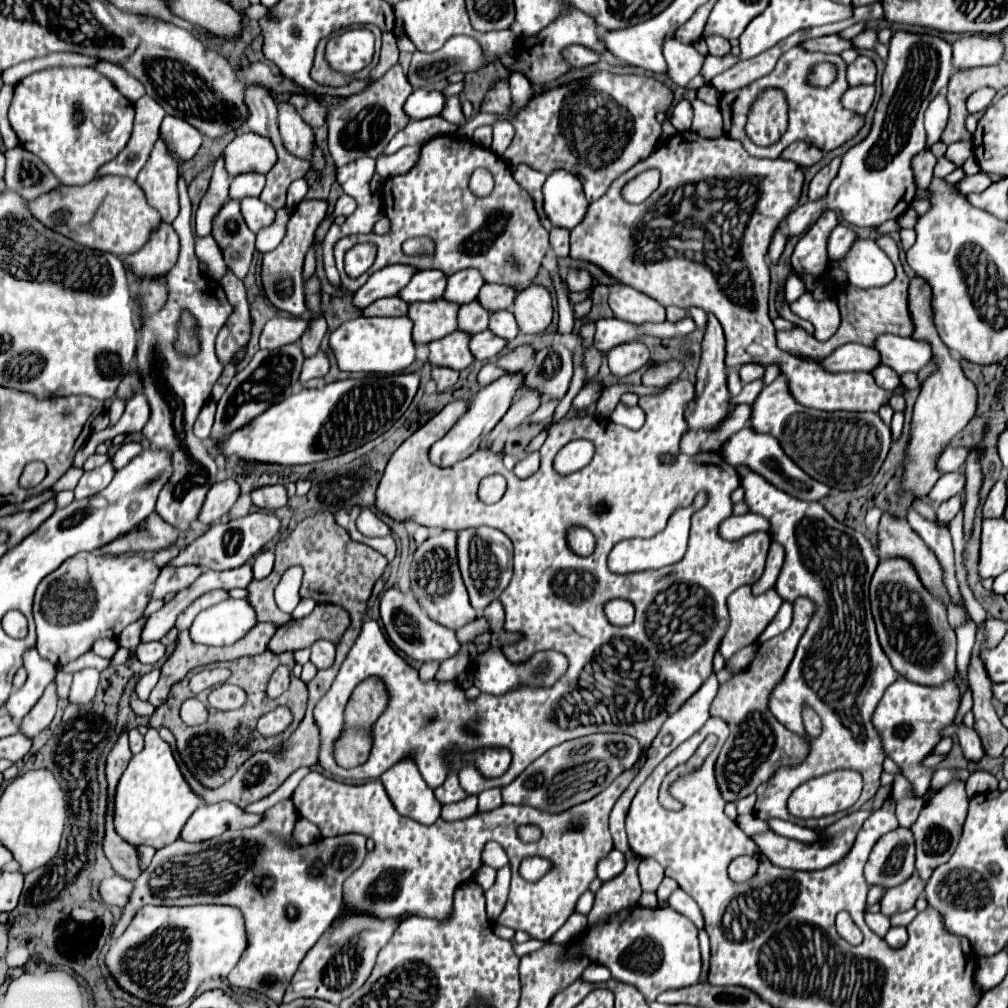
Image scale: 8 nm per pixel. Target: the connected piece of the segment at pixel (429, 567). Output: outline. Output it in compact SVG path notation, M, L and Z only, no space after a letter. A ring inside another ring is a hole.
M442 531L436 535L430 535L412 555L410 563L410 581L412 581L412 593L416 595L422 609L432 617L432 621L456 631L468 621L474 621L478 613L472 609L466 587L462 583L458 565L456 565L456 533L454 531Z

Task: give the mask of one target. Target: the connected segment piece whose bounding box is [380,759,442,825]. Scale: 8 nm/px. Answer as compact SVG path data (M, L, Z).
M406 759L396 763L380 779L400 815L412 817L424 825L432 825L440 817L442 805L436 801L434 791L426 785L414 761Z

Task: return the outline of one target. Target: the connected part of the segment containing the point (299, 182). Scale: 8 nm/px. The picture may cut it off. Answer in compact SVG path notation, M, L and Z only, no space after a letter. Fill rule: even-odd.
M296 179L290 189L288 189L288 201L286 201L286 209L292 213L296 209L296 205L306 197L308 193L308 183L306 179Z

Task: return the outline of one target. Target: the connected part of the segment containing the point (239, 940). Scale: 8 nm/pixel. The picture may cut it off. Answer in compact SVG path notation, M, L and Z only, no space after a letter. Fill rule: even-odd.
M224 905L196 907L142 907L128 929L118 937L108 953L106 967L120 989L164 1007L188 1003L200 983L208 977L226 977L246 949L246 931L240 911Z

